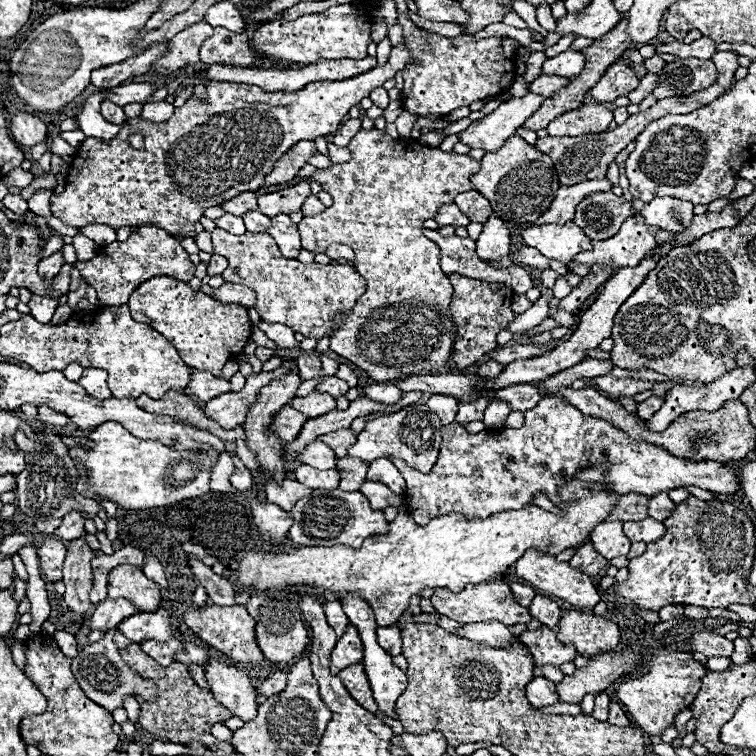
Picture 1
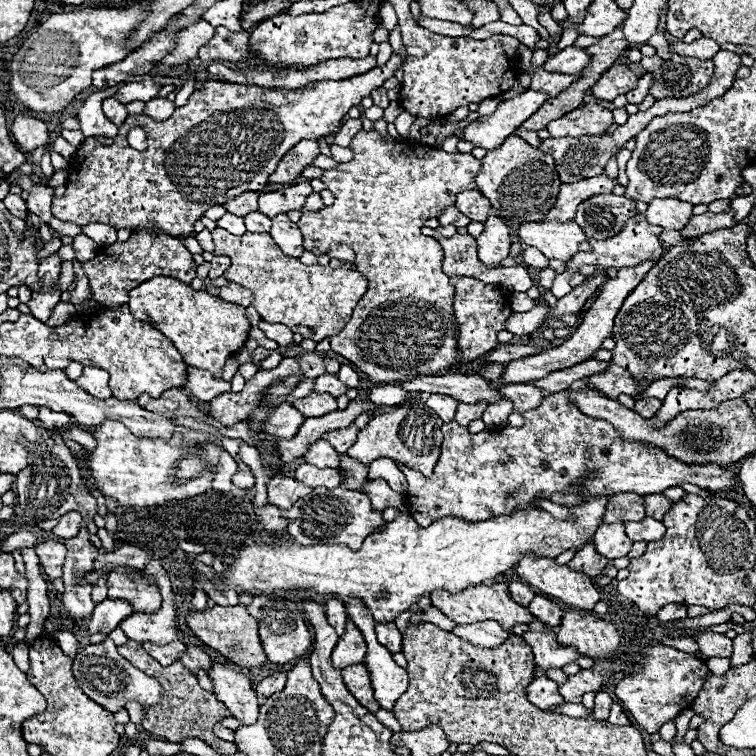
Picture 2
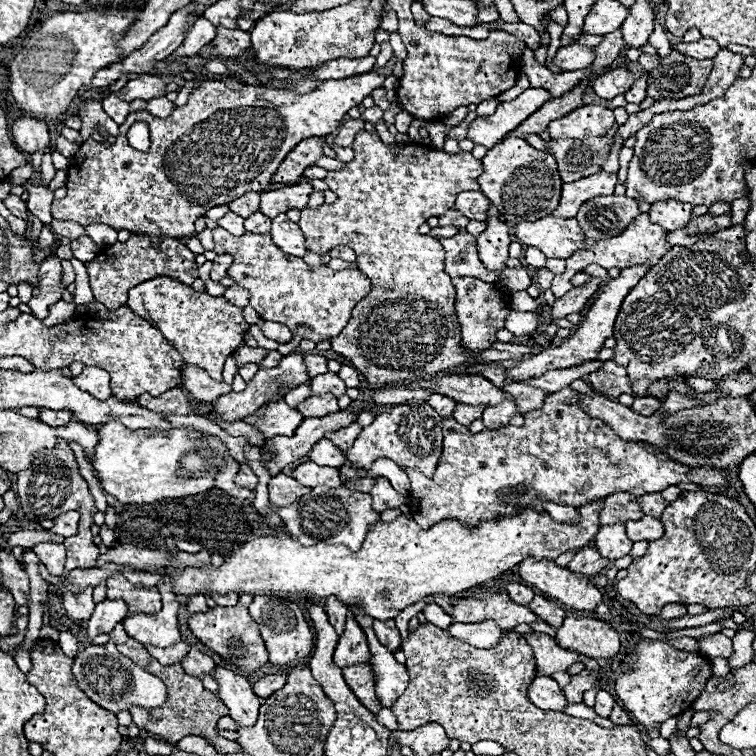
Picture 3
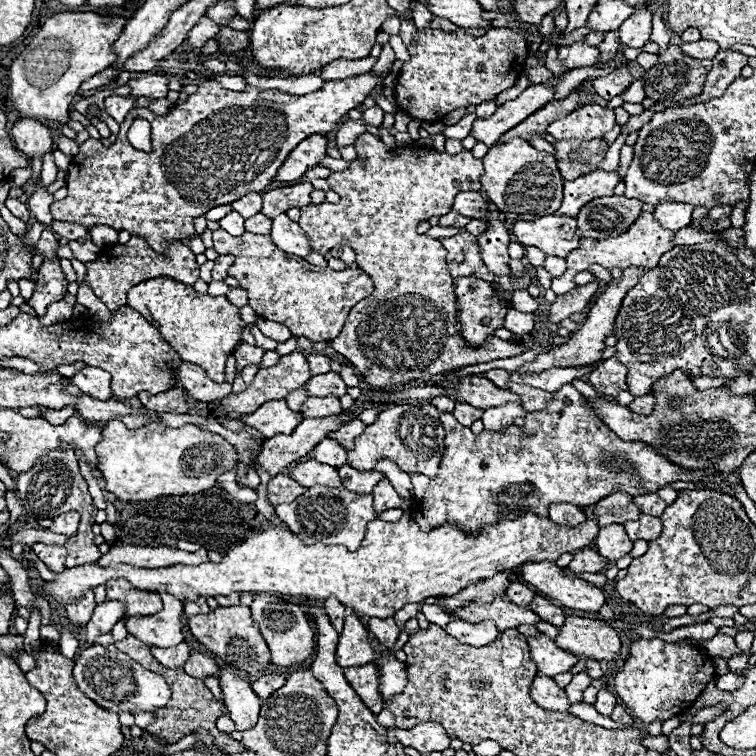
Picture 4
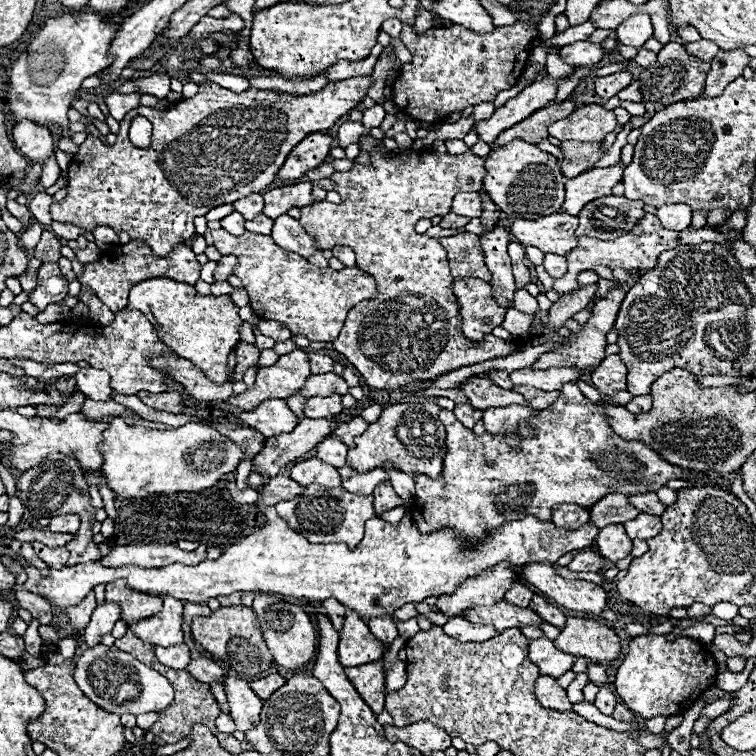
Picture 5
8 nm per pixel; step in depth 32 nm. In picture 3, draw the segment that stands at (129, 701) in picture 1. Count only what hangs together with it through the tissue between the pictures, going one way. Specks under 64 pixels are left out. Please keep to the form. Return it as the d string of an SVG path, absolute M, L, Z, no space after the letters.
M131 706L129 712L133 722L138 725L138 727L144 728L146 722L149 720L149 712L139 706Z

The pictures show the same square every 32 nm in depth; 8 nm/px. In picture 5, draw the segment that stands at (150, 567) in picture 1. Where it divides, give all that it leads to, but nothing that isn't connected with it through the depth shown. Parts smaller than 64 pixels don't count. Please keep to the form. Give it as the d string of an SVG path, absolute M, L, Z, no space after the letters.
M161 596L163 600L163 610L156 616L150 616L130 624L128 628L140 636L144 642L156 644L156 646L176 646L184 642L184 632L182 632L182 612L184 603L172 596Z

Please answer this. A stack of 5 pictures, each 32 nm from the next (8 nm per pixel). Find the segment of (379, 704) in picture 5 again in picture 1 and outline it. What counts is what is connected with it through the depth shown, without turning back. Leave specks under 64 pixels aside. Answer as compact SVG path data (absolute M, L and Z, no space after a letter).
M354 664L348 666L344 670L340 670L340 678L346 686L346 690L350 692L350 696L364 708L368 708L372 714L378 712L378 704L372 698L372 690L370 690L370 682L366 676L366 670L362 664Z

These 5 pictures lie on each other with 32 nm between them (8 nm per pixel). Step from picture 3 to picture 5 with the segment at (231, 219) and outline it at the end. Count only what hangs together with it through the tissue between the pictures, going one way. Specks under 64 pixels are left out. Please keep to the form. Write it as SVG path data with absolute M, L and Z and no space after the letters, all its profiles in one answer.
M232 212L226 218L222 218L220 224L222 224L224 230L228 230L232 234L244 234L246 232L246 228L244 228L244 216L240 216L238 212Z

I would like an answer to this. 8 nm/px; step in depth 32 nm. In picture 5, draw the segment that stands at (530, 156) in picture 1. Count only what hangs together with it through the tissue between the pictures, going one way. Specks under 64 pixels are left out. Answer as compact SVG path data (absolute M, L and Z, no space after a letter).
M520 138L488 154L482 188L490 194L490 198L502 212L524 214L524 218L528 220L558 212L564 204L564 176L562 170L558 168L556 156Z

